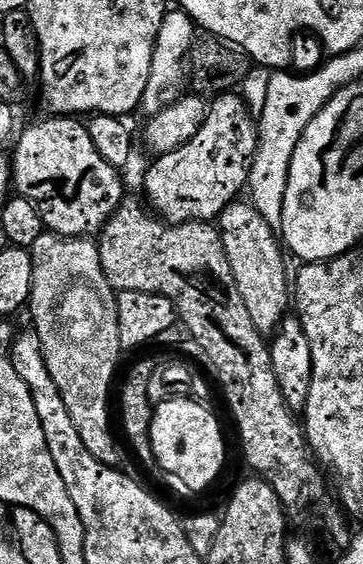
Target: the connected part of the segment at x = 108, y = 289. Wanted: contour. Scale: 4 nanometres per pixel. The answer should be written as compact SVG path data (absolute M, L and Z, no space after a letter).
M46 233L39 237L39 241L35 241L31 254L33 288L29 294L27 311L33 314L32 330L37 332L39 341L43 341L43 361L47 361L47 373L51 373L55 389L59 389L59 397L63 397L63 405L67 405L67 413L71 413L71 421L79 437L83 437L87 453L108 467L120 468L121 451L109 428L109 390L113 387L123 348L119 337L117 292L101 268L101 248L89 237L68 239L65 235Z

